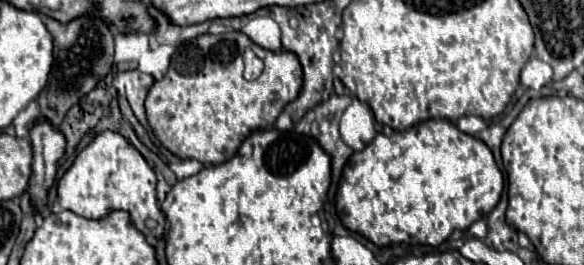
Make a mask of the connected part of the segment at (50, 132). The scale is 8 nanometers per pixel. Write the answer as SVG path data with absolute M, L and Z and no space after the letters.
M45 119L31 127L33 143L33 175L31 199L37 207L47 203L47 189L55 181L55 163L65 153L65 137Z

